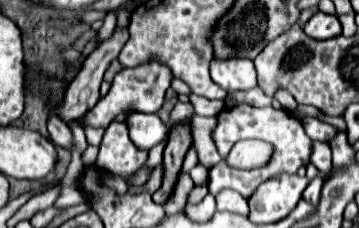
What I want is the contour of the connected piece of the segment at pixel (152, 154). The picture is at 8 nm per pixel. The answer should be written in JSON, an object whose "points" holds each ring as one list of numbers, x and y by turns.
{"points":[[163,140,161,144,157,144,155,148,149,150,149,160,147,160,145,168,155,168,155,166,159,166,159,162,161,162,161,158,163,158,163,148,165,148,165,144,167,144,167,140]]}

